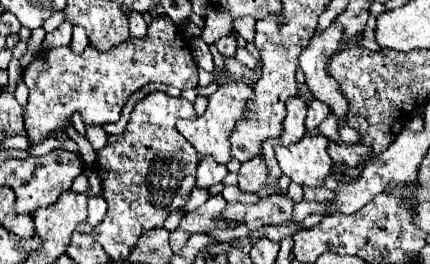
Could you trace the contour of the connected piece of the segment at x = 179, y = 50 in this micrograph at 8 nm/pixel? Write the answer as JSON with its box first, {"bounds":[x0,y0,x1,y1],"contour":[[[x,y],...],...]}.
{"bounds":[24,16,198,142],"contour":[[[160,16],[148,26],[148,36],[144,40],[130,38],[108,52],[98,52],[92,46],[86,46],[82,54],[74,54],[70,46],[40,52],[26,68],[24,82],[30,90],[24,126],[30,140],[40,142],[70,124],[76,112],[82,116],[84,124],[102,126],[116,122],[130,94],[150,82],[162,82],[180,90],[196,88],[198,66],[182,32],[168,16]]]}

